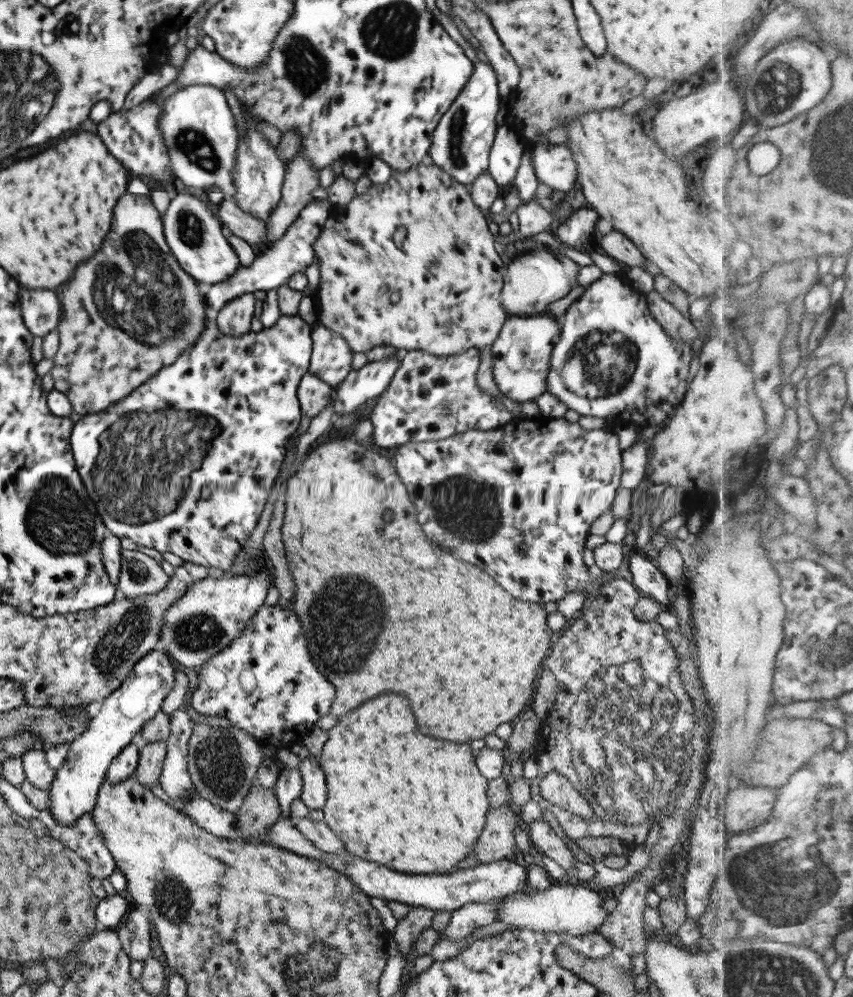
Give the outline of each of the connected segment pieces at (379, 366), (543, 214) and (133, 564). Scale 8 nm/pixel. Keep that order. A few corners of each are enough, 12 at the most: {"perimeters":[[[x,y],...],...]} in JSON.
{"perimeters":[[[400,356],[364,361],[335,389],[333,414],[370,404]],[[534,199],[517,206],[517,237],[548,232],[552,216]],[[121,549],[118,596],[158,594],[169,583],[159,563]]]}

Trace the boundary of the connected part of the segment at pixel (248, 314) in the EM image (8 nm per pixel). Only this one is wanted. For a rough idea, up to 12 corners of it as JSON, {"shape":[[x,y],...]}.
{"shape":[[245,293],[212,317],[225,335],[250,330],[257,295]]}

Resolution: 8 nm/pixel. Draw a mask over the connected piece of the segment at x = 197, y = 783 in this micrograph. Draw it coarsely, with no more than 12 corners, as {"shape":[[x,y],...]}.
{"shape":[[191,721],[186,766],[193,788],[234,813],[264,757],[237,727]]}

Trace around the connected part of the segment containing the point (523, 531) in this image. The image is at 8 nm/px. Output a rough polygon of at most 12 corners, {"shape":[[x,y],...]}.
{"shape":[[612,429],[398,446],[427,538],[542,606],[621,476]]}

